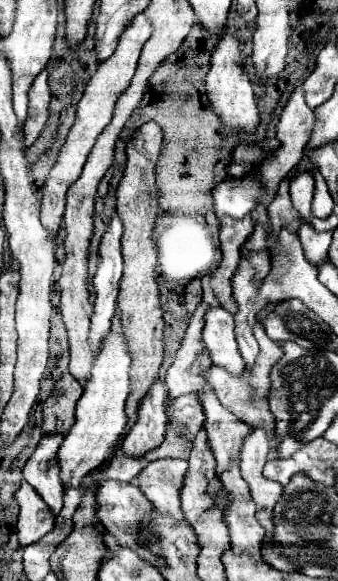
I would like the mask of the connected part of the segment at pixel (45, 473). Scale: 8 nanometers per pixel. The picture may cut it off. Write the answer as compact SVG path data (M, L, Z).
M48 433L40 439L36 451L24 465L24 479L38 491L46 505L58 513L62 509L62 483L56 461L56 451L64 439L64 433Z

